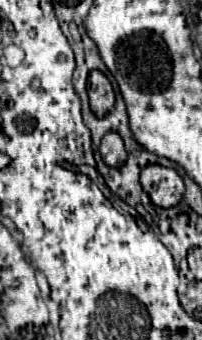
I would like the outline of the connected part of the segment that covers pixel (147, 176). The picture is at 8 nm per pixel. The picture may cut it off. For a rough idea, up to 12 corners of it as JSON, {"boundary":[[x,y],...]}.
{"boundary":[[159,164],[141,172],[141,186],[161,208],[177,206],[181,176]]}

